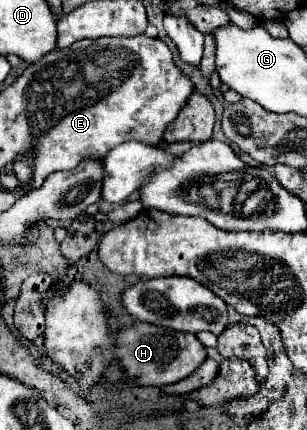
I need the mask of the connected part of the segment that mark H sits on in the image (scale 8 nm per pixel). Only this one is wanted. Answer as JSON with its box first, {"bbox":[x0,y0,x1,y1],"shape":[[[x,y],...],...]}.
{"bbox":[45,282,207,390],"shape":[[[75,282],[67,292],[53,296],[45,308],[45,318],[45,352],[71,376],[77,376],[83,390],[89,390],[91,384],[99,380],[109,366],[111,356],[115,356],[121,368],[125,368],[127,374],[137,378],[143,386],[165,386],[179,382],[191,376],[207,360],[207,350],[195,334],[175,332],[137,320],[131,328],[119,330],[113,336],[107,330],[105,308],[99,294],[83,282]]]}

